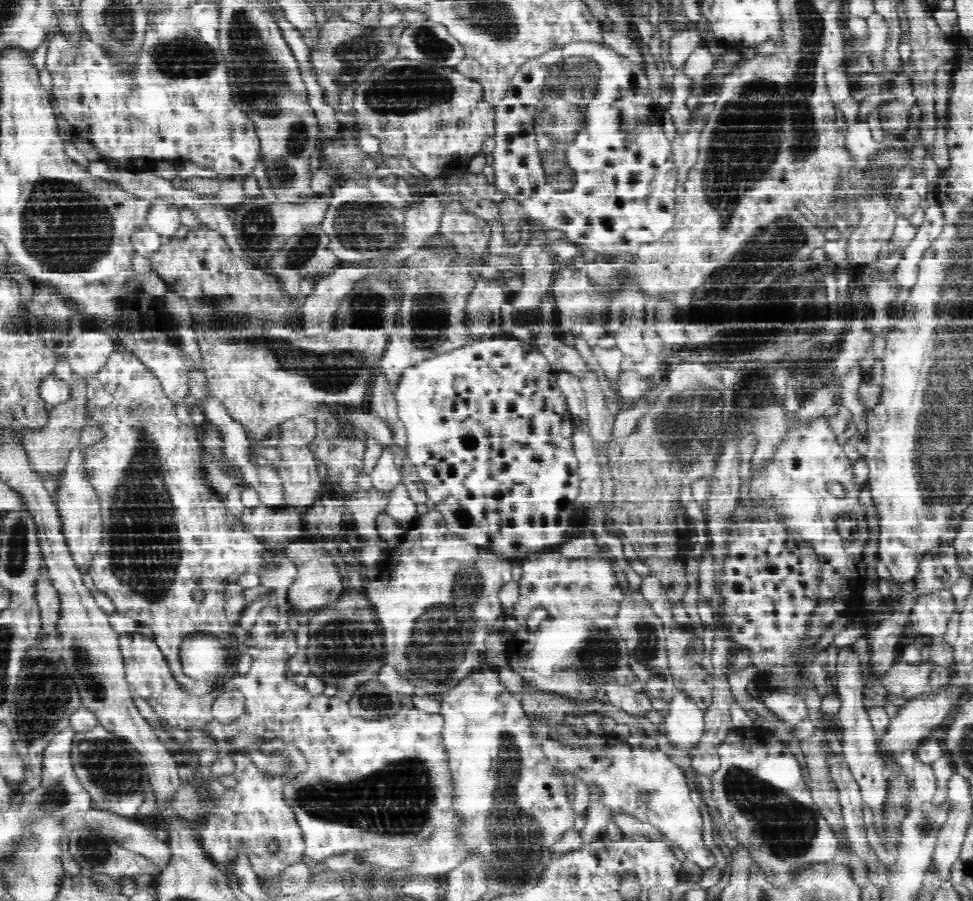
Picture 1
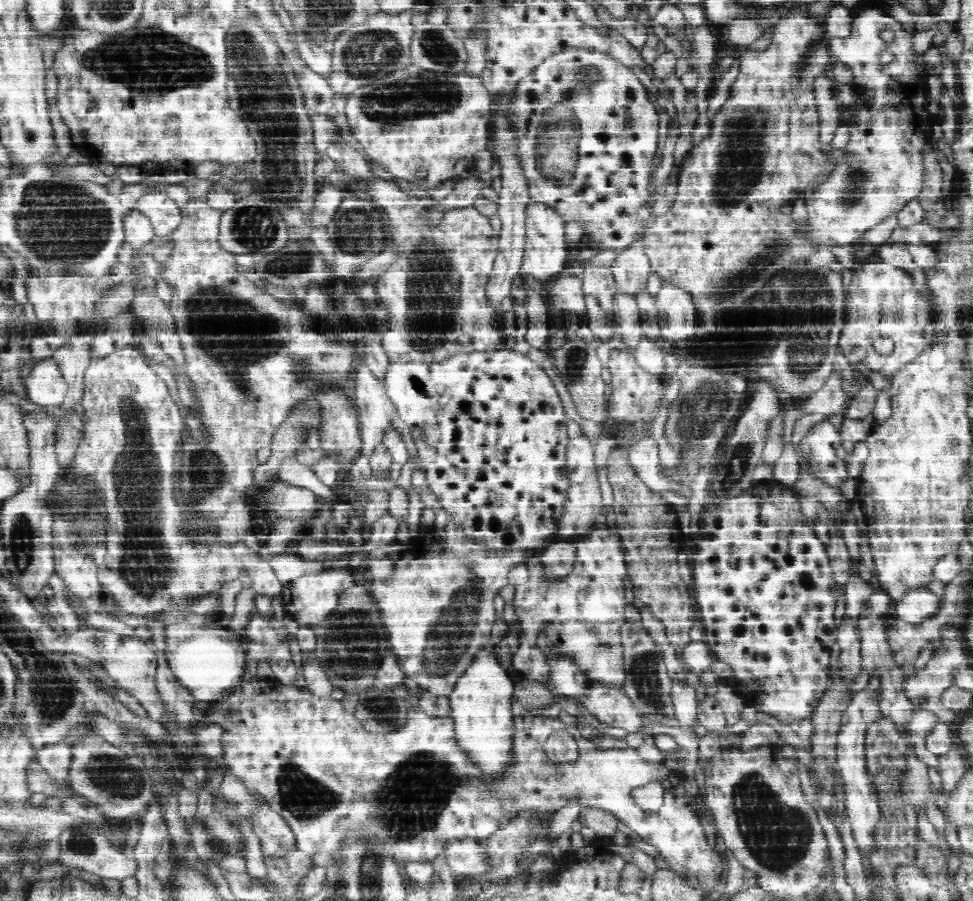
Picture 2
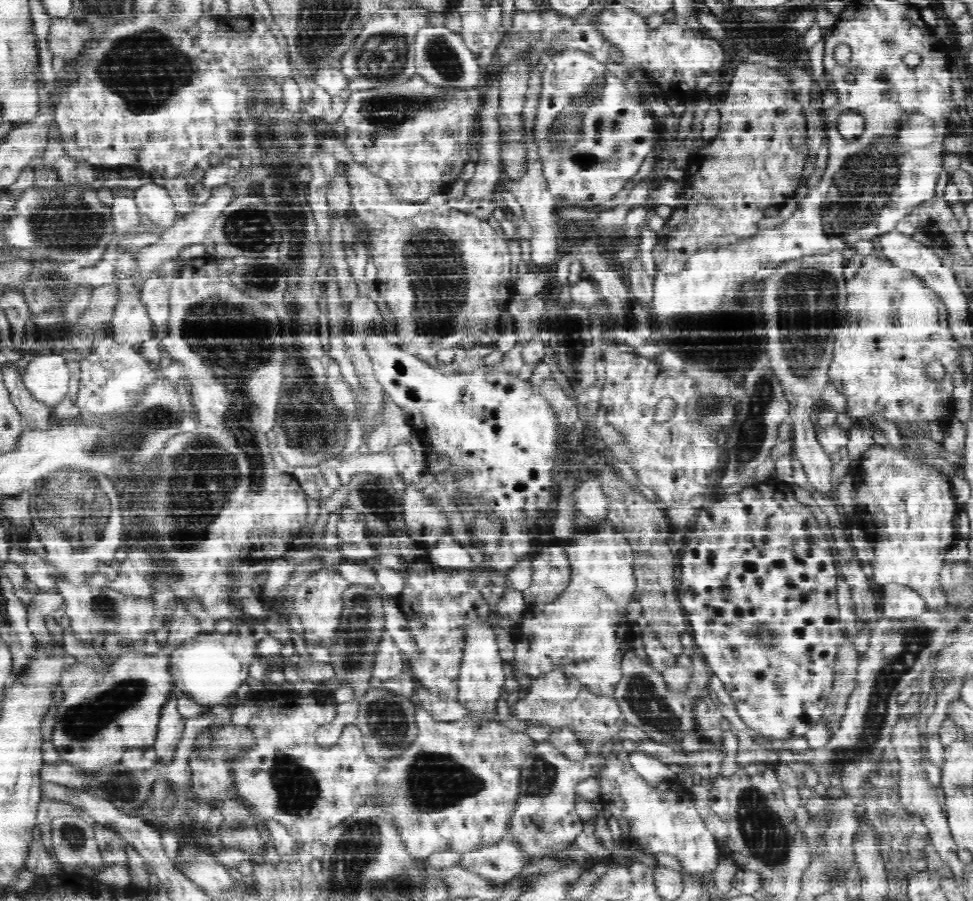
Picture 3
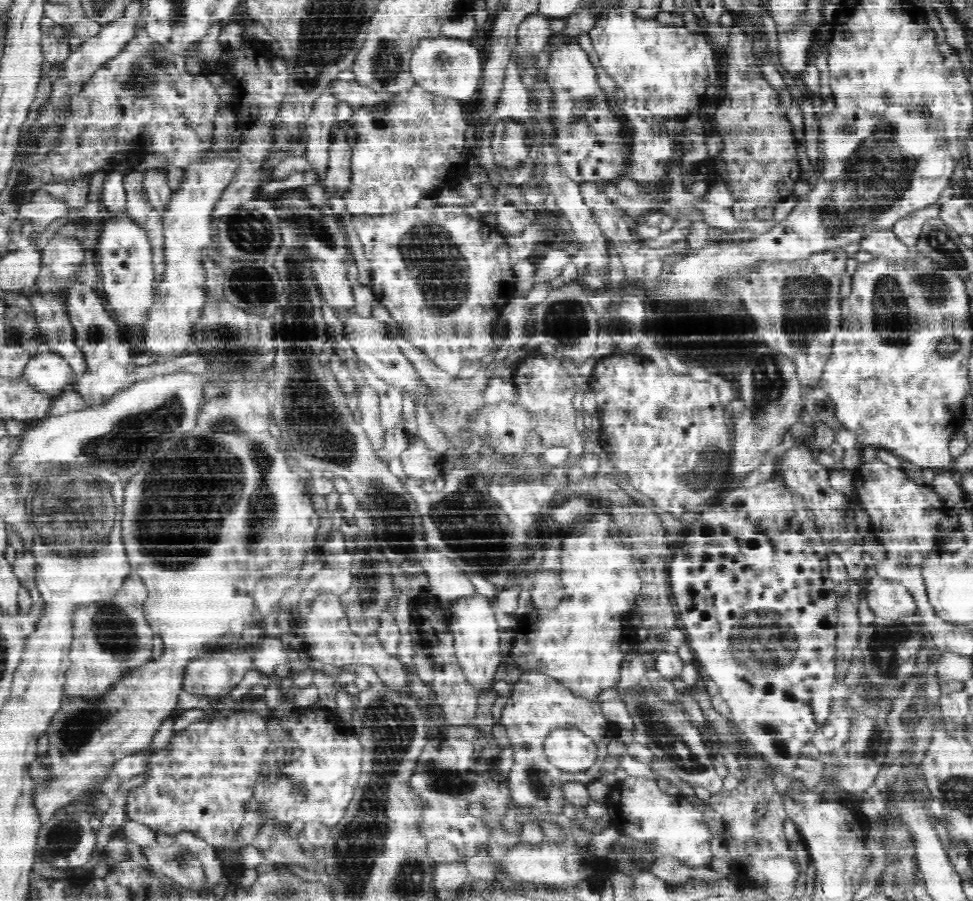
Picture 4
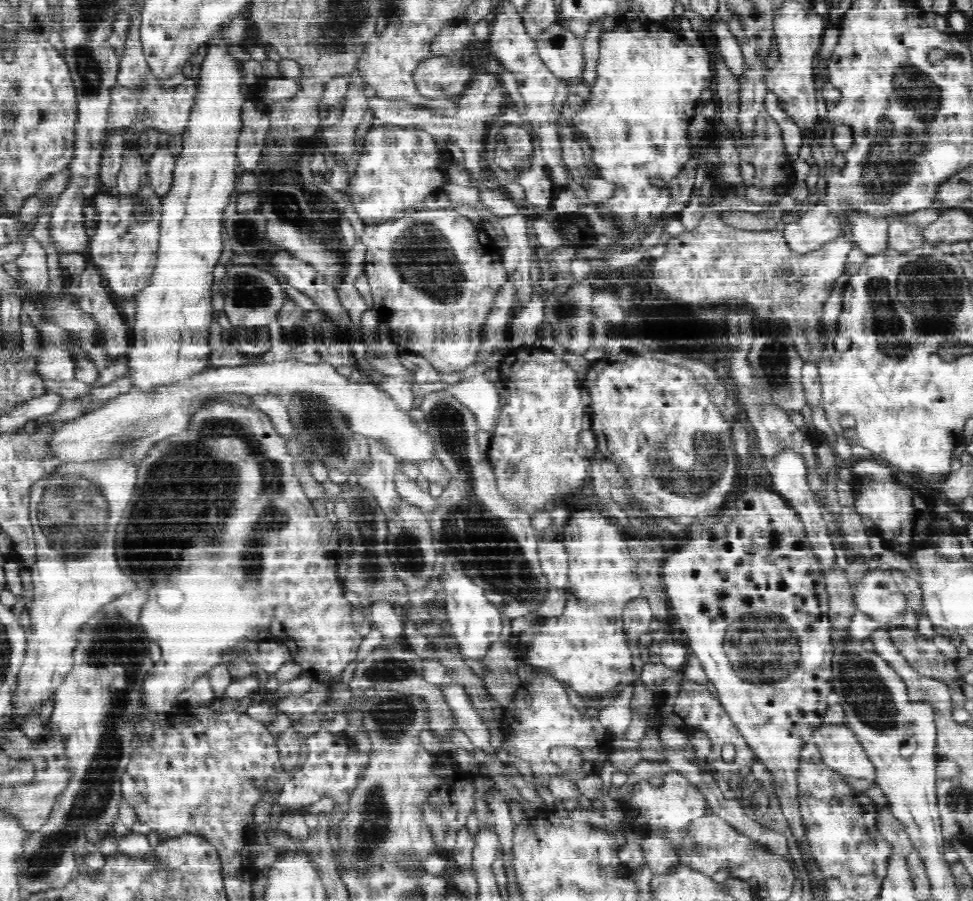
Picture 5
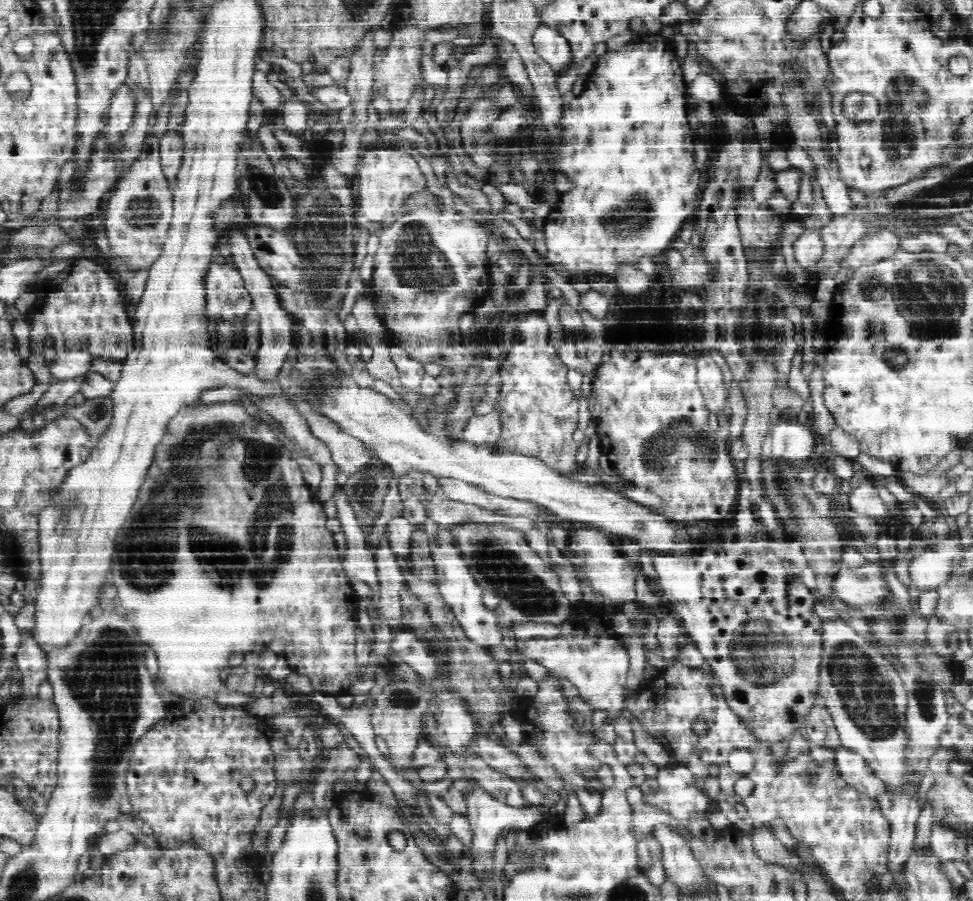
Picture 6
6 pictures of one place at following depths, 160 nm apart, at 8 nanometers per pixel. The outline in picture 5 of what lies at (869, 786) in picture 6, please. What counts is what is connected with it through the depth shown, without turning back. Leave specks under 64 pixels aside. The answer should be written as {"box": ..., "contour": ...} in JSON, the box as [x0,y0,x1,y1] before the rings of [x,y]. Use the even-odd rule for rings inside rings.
{"box":[812,724,876,780],"contour":[[[824,724],[812,736],[812,742],[822,754],[822,762],[832,770],[850,774],[856,778],[875,780],[876,770],[864,752],[864,745],[856,732],[846,724]]]}

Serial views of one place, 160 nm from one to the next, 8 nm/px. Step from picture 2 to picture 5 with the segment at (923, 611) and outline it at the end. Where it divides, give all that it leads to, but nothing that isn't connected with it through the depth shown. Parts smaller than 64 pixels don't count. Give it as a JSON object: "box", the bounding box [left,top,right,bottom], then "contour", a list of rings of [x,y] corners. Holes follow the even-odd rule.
{"box":[854,570,908,622],"contour":[[[880,570],[868,572],[864,582],[860,582],[858,588],[854,590],[854,598],[862,612],[884,622],[894,620],[908,608],[906,596],[898,590],[890,572],[880,572]]]}

